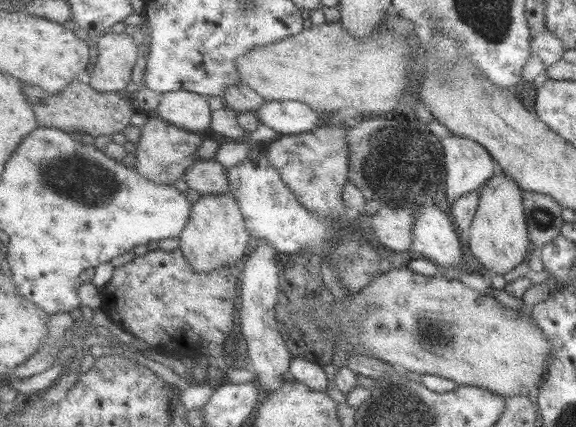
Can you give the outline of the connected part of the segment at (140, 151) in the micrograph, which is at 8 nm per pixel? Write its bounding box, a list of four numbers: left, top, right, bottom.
[134,113,204,185]

